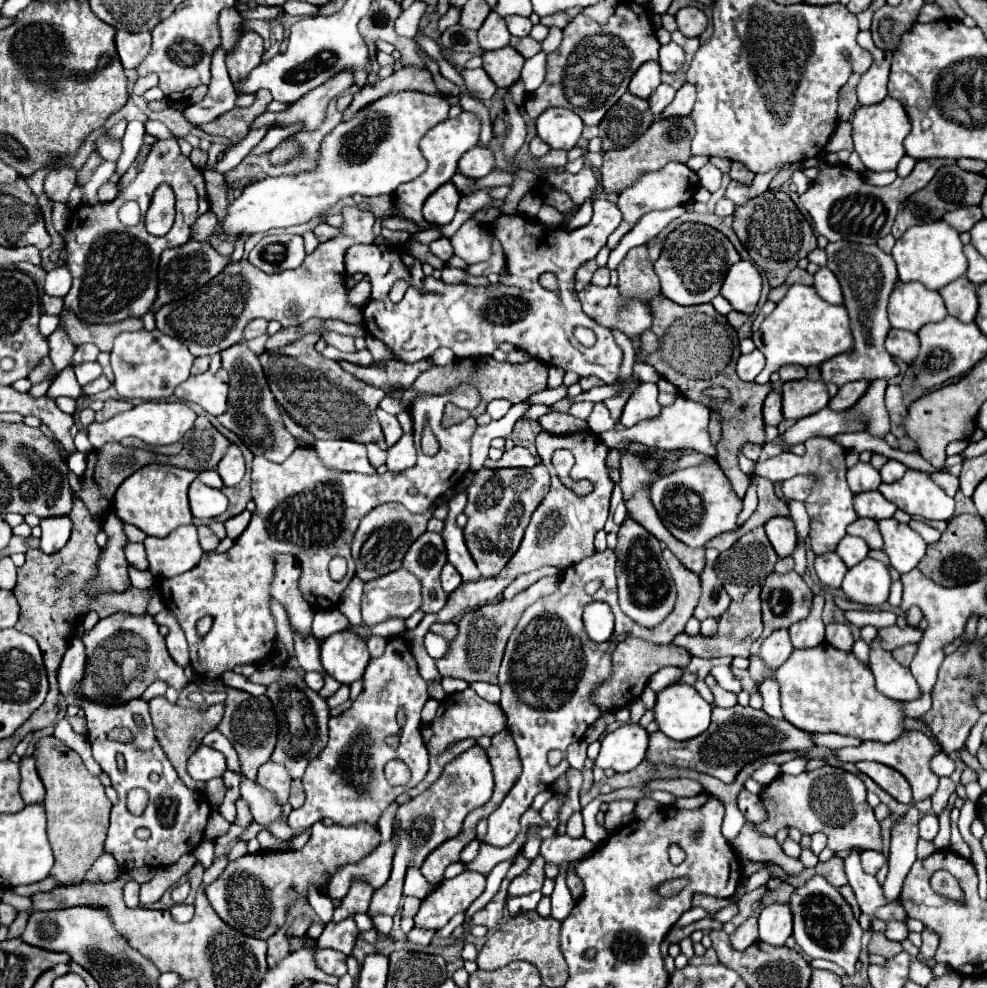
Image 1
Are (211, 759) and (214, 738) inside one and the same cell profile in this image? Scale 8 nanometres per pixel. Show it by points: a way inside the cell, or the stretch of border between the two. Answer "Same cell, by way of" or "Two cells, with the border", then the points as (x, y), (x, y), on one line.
Two cells, with the border (202, 743), (204, 745), (211, 746), (211, 748), (218, 750), (220, 753), (223, 753), (224, 757), (227, 759), (227, 768)

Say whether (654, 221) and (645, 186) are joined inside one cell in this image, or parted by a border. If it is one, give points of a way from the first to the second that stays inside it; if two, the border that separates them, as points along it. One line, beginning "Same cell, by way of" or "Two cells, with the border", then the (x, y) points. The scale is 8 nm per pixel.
Two cells, with the border (620, 241), (627, 232), (630, 232), (635, 227), (637, 222), (641, 221), (641, 218), (645, 217), (645, 214), (686, 205)

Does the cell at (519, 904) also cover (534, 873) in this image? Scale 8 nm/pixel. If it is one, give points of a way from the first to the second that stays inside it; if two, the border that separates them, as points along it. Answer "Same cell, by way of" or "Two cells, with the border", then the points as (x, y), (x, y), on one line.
Two cells, with the border (508, 897), (525, 896), (525, 894), (532, 894), (533, 892), (541, 891)

